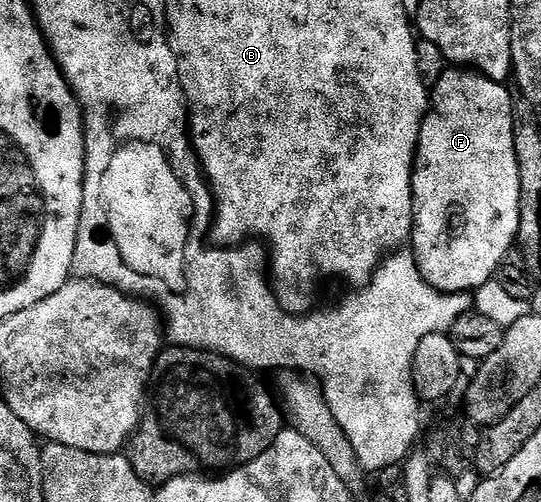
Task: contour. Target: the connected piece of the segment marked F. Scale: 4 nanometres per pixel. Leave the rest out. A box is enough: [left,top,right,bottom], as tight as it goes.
[413,71,523,293]

